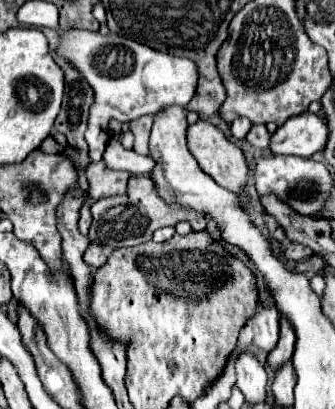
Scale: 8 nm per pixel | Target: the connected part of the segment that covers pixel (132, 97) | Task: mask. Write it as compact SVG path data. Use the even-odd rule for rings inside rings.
M77 28L61 30L55 52L63 56L73 68L77 68L95 94L95 102L89 108L89 126L85 132L91 162L99 162L103 158L105 146L111 138L111 120L131 122L143 114L155 114L169 104L187 106L195 94L197 66L189 58L169 56L117 34L103 36L99 32Z

